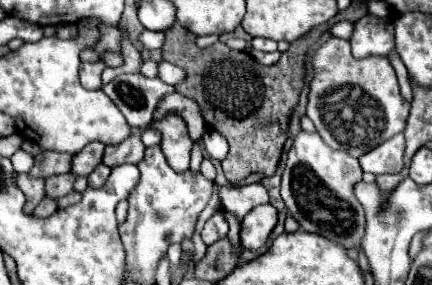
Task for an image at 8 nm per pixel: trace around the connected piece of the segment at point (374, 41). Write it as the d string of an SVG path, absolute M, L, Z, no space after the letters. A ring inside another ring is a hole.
M364 16L354 24L354 34L350 38L352 56L368 58L368 56L388 56L394 50L394 32L392 20Z

